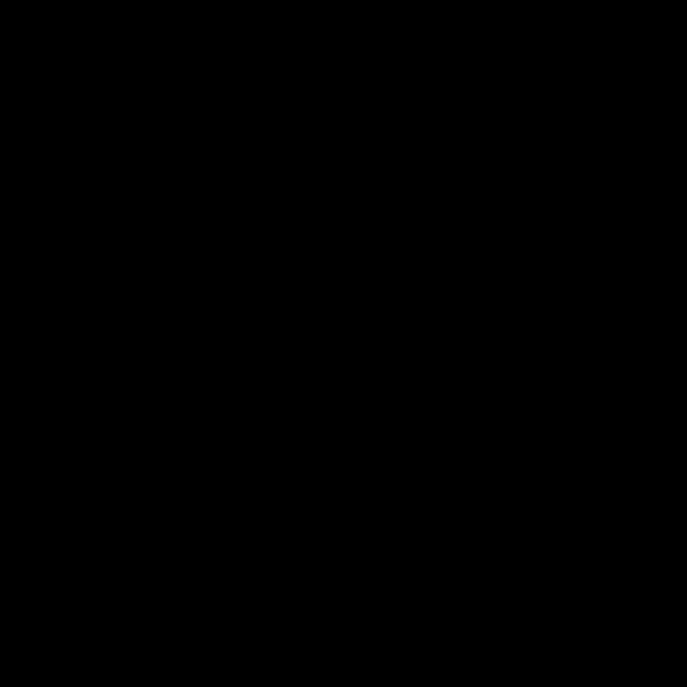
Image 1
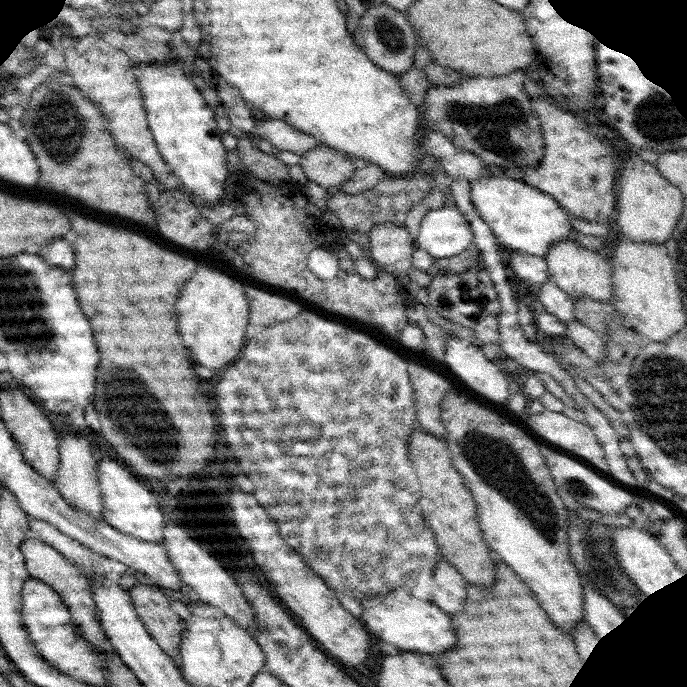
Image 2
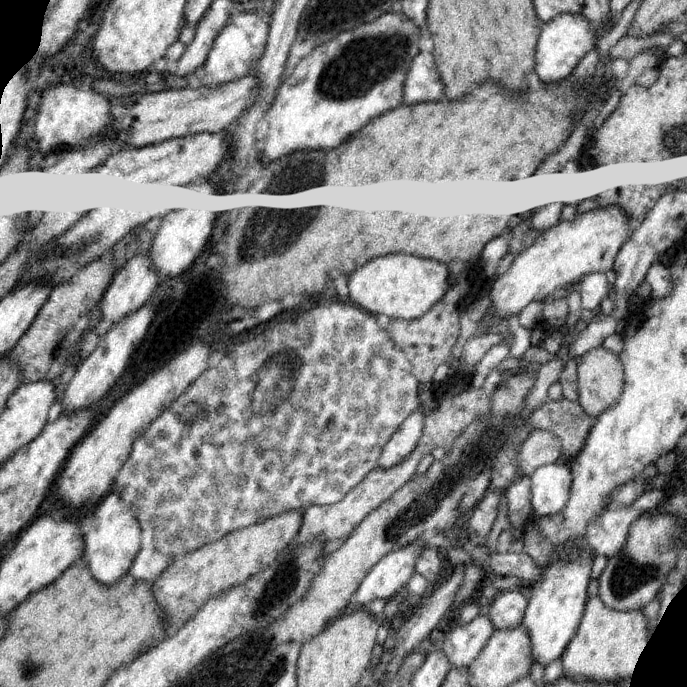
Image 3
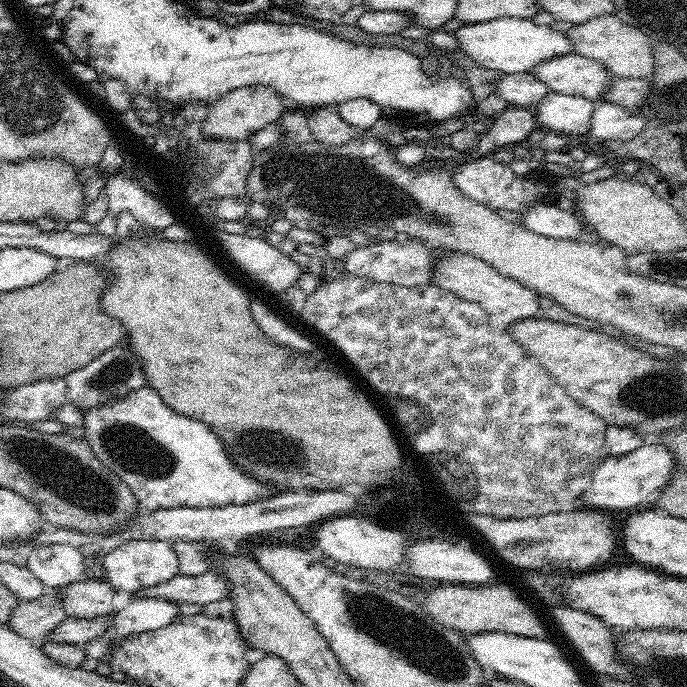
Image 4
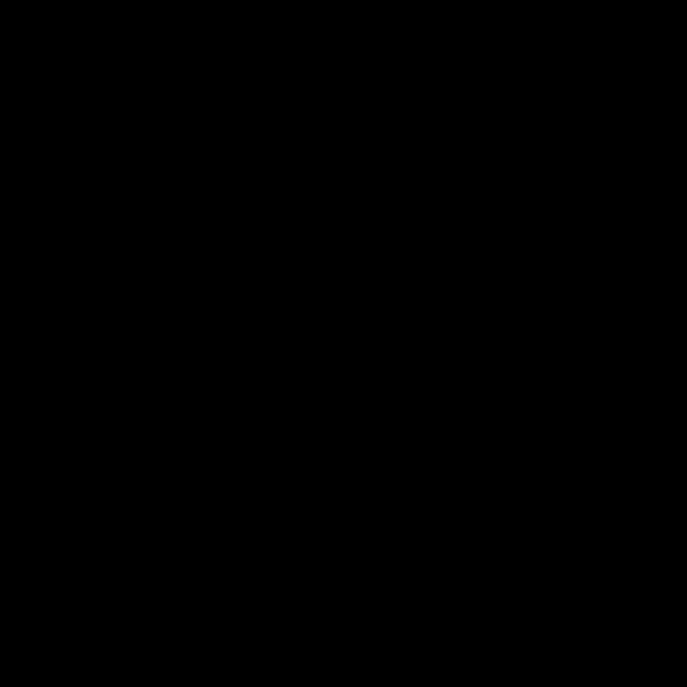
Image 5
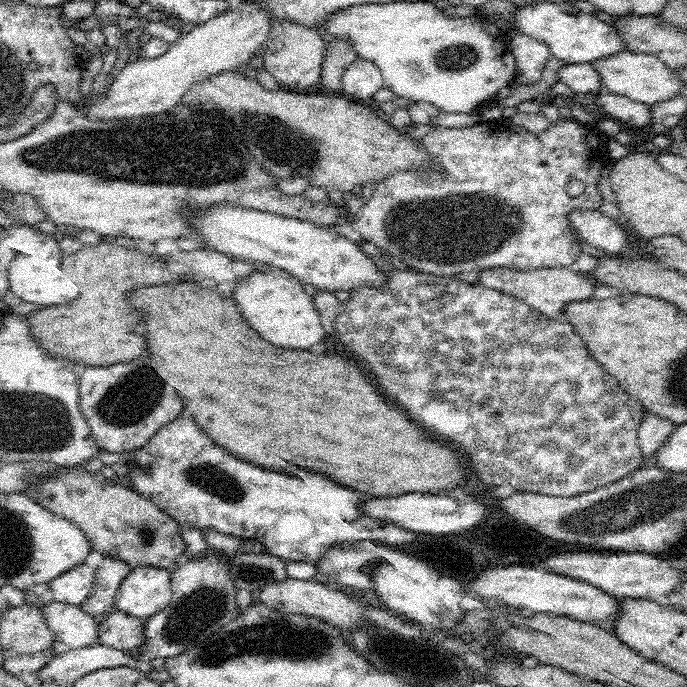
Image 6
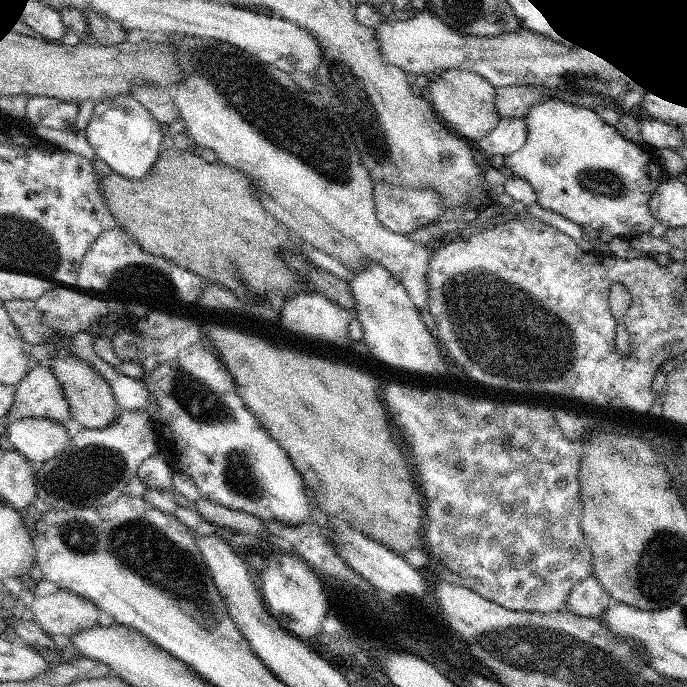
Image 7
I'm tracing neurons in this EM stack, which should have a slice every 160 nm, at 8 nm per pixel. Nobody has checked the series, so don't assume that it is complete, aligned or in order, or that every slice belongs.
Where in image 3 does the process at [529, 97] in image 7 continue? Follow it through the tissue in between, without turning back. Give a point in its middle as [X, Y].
[542, 447]

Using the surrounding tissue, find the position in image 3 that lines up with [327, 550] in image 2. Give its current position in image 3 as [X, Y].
[193, 427]

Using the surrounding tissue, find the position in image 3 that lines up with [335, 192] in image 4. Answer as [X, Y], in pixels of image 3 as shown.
[489, 437]

